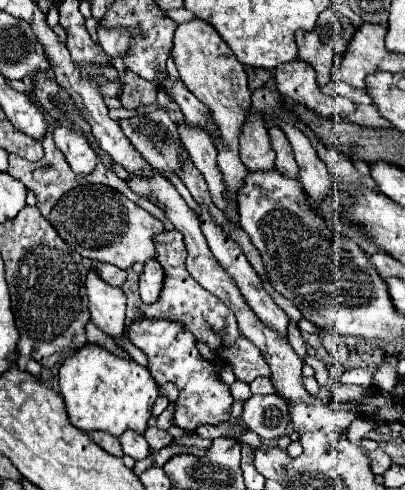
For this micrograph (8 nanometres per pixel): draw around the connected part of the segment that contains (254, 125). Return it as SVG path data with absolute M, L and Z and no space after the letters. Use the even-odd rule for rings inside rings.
M249 112L243 122L243 132L239 134L239 156L241 162L251 170L273 170L273 150L269 148L267 128L257 116L257 112Z

